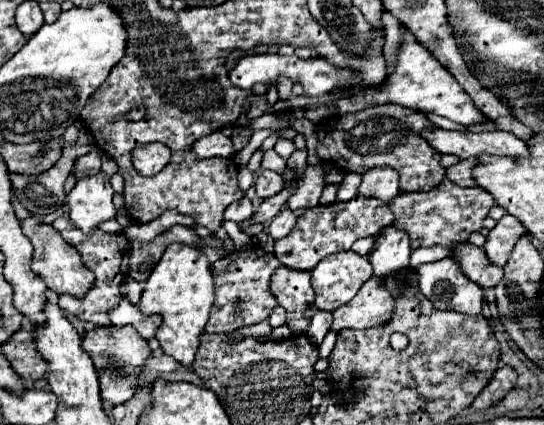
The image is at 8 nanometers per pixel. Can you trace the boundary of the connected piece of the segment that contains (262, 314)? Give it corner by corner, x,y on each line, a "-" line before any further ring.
252,244
246,250
230,252
218,262
214,262
212,276
214,276
216,296
214,296
210,320
206,324
206,332
234,332
234,330
228,330
232,326
234,306
238,300
244,300
244,298
248,298
248,326
266,320
272,314
272,310
278,306
274,294
270,292
270,276
276,268
280,268
280,260
272,252
264,250
260,244

